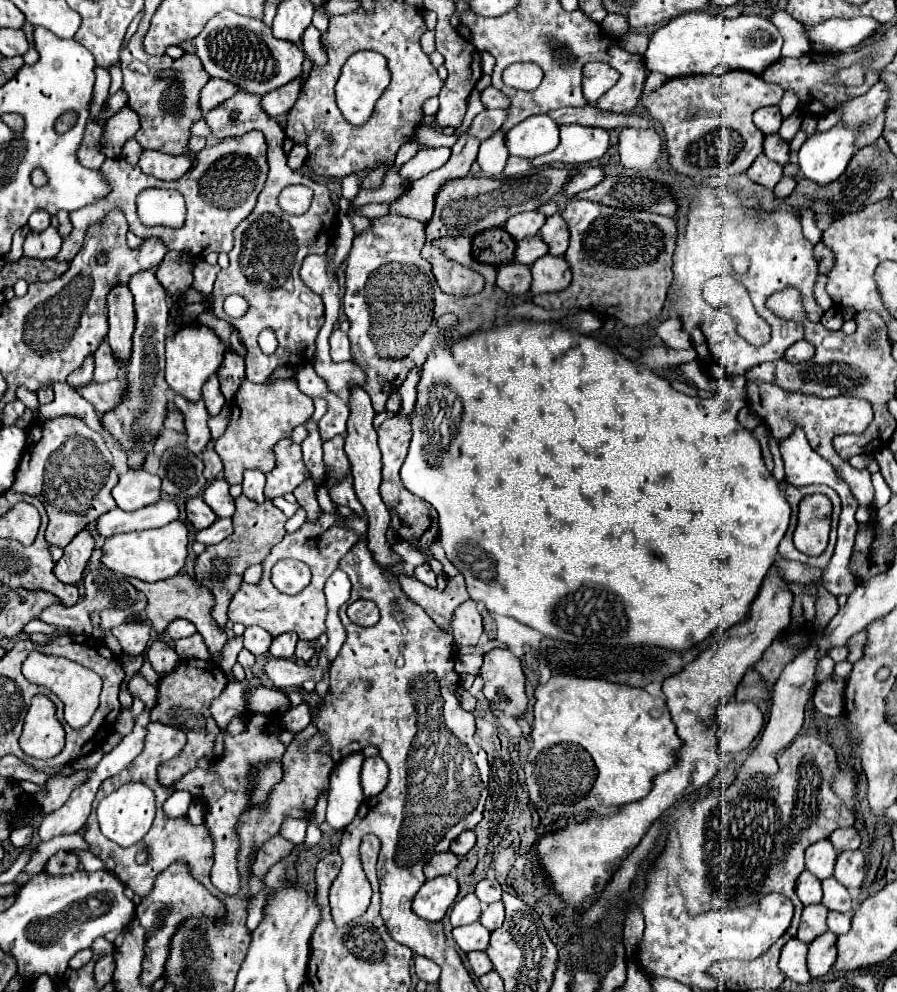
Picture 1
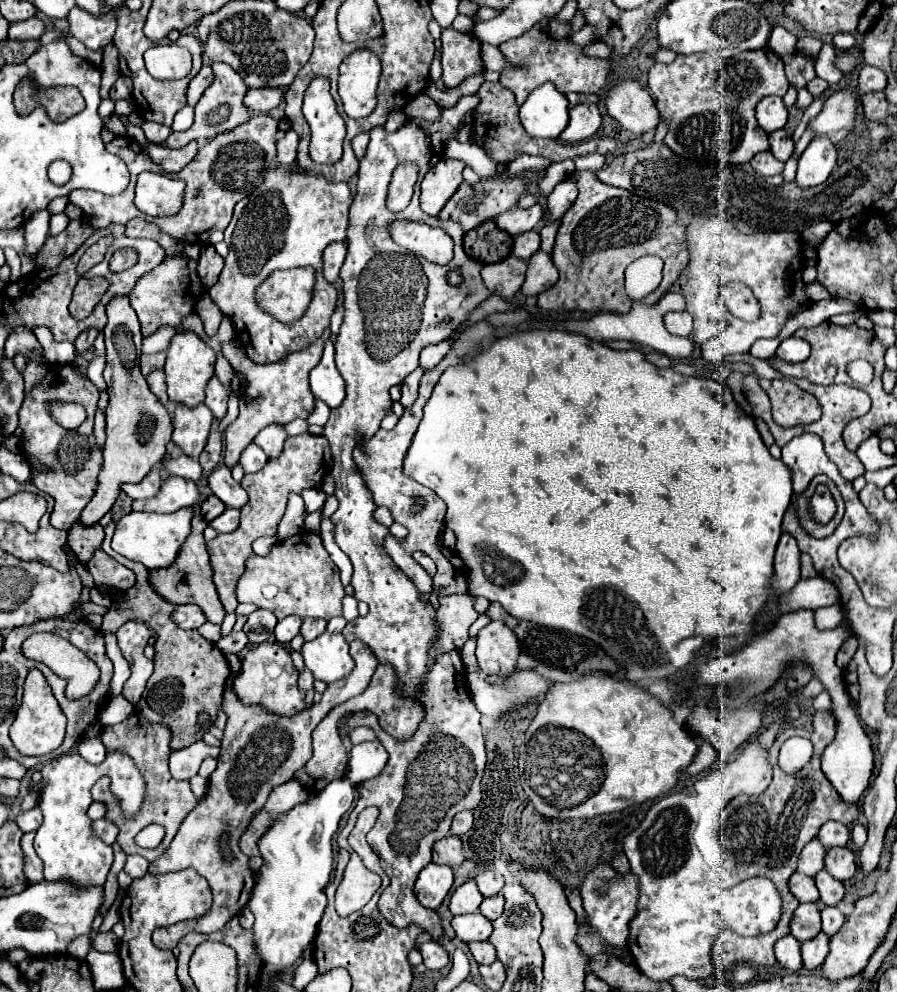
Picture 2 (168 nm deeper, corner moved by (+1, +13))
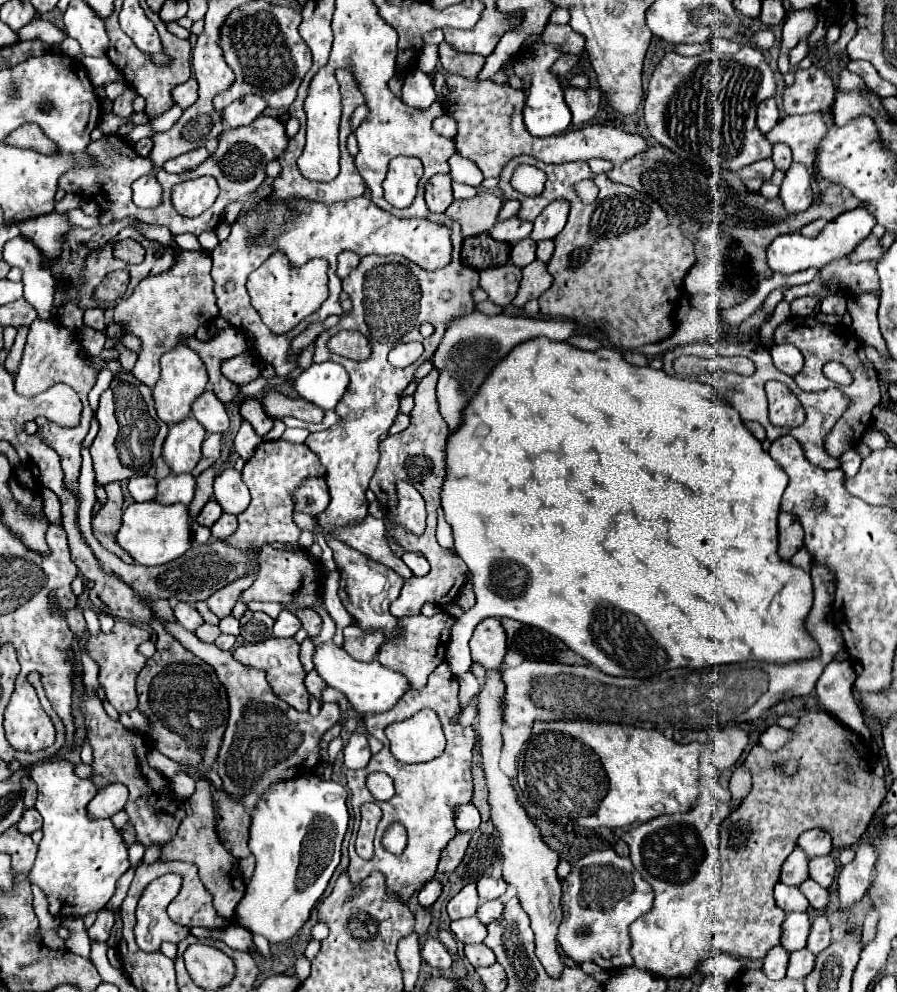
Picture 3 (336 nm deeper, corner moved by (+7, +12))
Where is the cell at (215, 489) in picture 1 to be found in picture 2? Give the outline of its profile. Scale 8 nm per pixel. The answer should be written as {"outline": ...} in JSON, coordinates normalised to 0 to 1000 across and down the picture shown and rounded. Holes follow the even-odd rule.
{"outline":[[[244,470],[240,476],[235,476],[233,480],[233,490],[237,494],[237,498],[251,506],[253,512],[271,512],[271,508],[278,506],[278,498],[271,494],[271,490],[266,486],[260,484],[258,474],[253,470]]]}

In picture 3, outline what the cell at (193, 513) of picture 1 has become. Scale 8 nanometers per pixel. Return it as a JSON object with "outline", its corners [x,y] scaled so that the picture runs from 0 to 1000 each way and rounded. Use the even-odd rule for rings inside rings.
{"outline":[[[233,505],[229,511],[226,511],[226,515],[222,517],[222,521],[220,521],[220,527],[222,529],[231,529],[231,531],[235,531],[244,521],[246,521],[246,511],[244,511],[244,507],[242,505]]]}

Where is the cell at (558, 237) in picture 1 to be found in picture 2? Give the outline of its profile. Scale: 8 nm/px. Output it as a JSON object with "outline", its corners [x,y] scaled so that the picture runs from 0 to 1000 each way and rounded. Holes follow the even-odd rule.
{"outline":[[[612,226],[612,228],[605,228],[601,234],[603,236],[603,252],[610,256],[614,256],[614,252],[616,252],[621,230],[623,230],[623,226]]]}

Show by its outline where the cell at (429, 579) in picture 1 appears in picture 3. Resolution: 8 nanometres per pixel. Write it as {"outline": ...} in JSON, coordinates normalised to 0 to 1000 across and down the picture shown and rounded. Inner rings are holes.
{"outline":[[[449,557],[447,564],[452,566],[452,570],[463,578],[463,580],[476,580],[478,578],[478,568],[469,557]]]}

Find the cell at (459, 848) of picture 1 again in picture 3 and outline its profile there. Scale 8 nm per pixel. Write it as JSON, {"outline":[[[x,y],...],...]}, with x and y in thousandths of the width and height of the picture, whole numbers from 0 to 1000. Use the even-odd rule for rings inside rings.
{"outline":[[[527,809],[507,816],[507,834],[512,838],[530,838],[534,834],[534,818]]]}

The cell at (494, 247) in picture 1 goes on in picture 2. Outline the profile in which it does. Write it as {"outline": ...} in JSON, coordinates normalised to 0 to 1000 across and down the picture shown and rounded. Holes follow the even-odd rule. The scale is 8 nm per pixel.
{"outline":[[[550,222],[538,224],[534,230],[527,230],[518,236],[518,254],[527,262],[536,262],[541,266],[550,266],[563,262],[572,250],[572,238],[559,234]]]}

